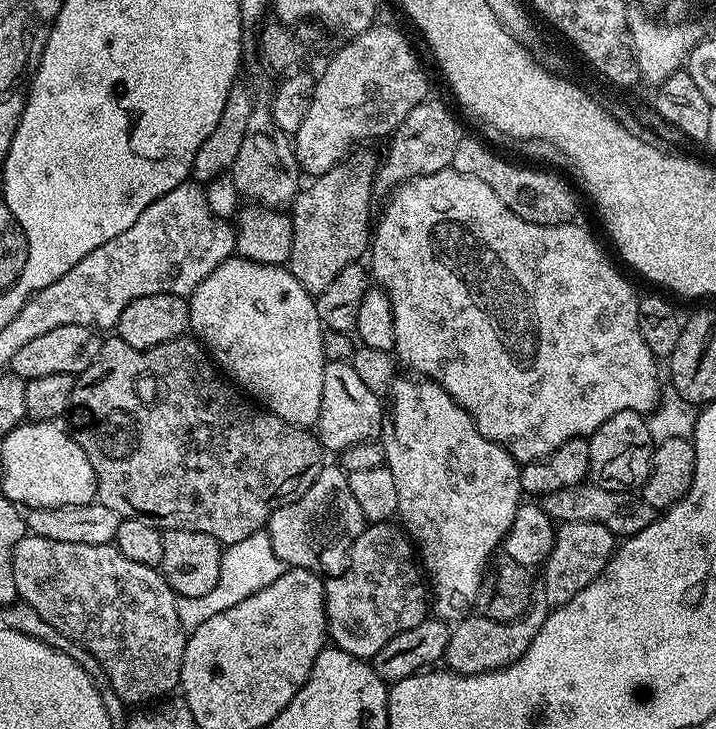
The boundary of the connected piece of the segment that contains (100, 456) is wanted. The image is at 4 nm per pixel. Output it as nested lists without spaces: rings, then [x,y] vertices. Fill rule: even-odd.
[[[112,334],[109,336],[112,337],[101,343],[99,352],[92,359],[92,365],[85,372],[76,376],[74,394],[70,394],[72,405],[69,406],[66,417],[66,424],[69,424],[67,424],[67,427],[74,433],[76,445],[84,451],[96,475],[96,500],[99,504],[110,506],[110,510],[119,513],[125,511],[125,504],[129,508],[127,510],[129,513],[152,521],[161,530],[174,528],[194,530],[202,534],[210,534],[210,538],[217,540],[221,546],[231,546],[242,542],[242,538],[250,538],[255,532],[261,531],[274,514],[274,510],[278,510],[289,500],[299,496],[301,492],[305,492],[314,482],[314,478],[318,478],[321,468],[326,463],[326,456],[322,451],[319,439],[307,427],[286,422],[281,416],[274,415],[271,410],[265,410],[253,403],[251,399],[241,395],[221,375],[199,339],[185,334],[174,338],[170,342],[162,342],[153,348],[135,348],[121,340],[119,335]]]

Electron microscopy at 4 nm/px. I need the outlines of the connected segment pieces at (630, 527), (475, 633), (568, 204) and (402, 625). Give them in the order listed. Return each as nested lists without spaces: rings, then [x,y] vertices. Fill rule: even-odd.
[[[591,482],[566,486],[566,490],[554,490],[554,494],[539,497],[538,503],[553,522],[598,522],[617,538],[627,538],[638,534],[638,530],[646,530],[646,526],[650,526],[658,515],[657,509],[651,508],[635,491],[602,490]]]
[[[536,590],[532,594],[531,609],[518,620],[511,620],[503,624],[494,622],[490,618],[479,614],[469,614],[451,629],[449,644],[445,648],[443,663],[449,669],[463,676],[473,676],[483,672],[497,672],[500,668],[514,663],[534,642],[538,630],[546,622],[550,605],[544,599],[543,591]],[[457,627],[457,628],[456,628]],[[448,663],[448,664],[446,664]]]
[[[468,134],[461,135],[458,146],[454,150],[451,171],[466,174],[486,182],[502,202],[518,218],[526,222],[534,222],[542,226],[558,226],[570,224],[576,217],[576,196],[572,188],[556,172],[547,172],[544,168],[527,168],[524,164],[515,164],[496,152],[491,152],[480,140]]]
[[[392,522],[369,523],[354,542],[348,556],[348,569],[337,576],[327,577],[324,601],[331,643],[351,656],[373,658],[396,635],[418,626],[430,612],[430,588],[418,563],[413,541],[403,527]]]

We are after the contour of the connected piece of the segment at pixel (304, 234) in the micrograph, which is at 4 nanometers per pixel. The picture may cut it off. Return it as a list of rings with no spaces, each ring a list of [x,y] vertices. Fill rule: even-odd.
[[[360,152],[356,157],[345,159],[335,168],[324,172],[321,176],[311,181],[312,185],[301,187],[295,200],[290,205],[292,218],[292,256],[286,265],[287,271],[294,274],[298,282],[313,294],[318,294],[338,278],[338,270],[342,270],[348,264],[357,263],[360,255],[367,253],[370,248],[370,220],[368,215],[372,212],[372,199],[374,193],[372,182],[376,178],[378,156],[372,152]]]

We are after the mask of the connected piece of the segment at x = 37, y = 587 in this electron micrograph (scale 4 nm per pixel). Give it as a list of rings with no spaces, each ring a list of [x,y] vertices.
[[[31,534],[16,544],[12,564],[17,597],[97,660],[108,675],[107,687],[125,705],[147,705],[179,685],[188,638],[178,618],[177,594],[159,570],[126,558],[115,543],[86,546]]]

